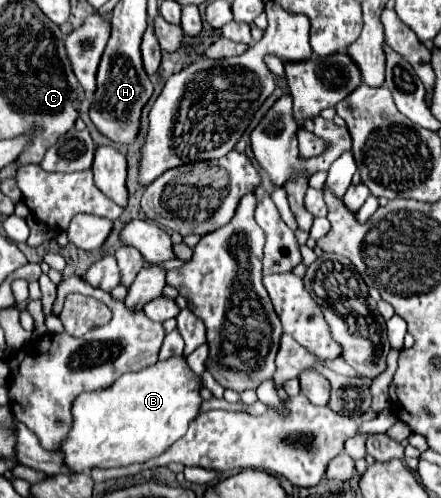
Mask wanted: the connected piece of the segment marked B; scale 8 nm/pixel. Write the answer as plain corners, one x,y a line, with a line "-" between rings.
174,356
164,362
156,362
140,374
120,376
108,390
96,394
80,394
72,404
72,428
66,438
60,442
58,450
62,454
62,464
72,472
90,472
92,468
120,468
136,462
146,462
154,456
160,456
168,446
182,438
188,430
188,424
198,416
202,398
198,390
202,388
200,376
192,374
186,366
184,356

